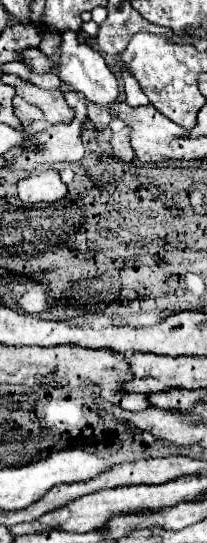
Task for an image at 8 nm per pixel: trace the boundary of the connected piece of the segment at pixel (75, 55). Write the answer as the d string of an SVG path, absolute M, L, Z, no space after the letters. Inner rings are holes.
M63 32L63 40L61 40L61 50L59 50L59 62L53 62L49 56L43 56L43 52L39 50L27 50L27 54L23 54L23 62L33 70L33 72L55 72L63 82L71 84L77 92L81 92L89 102L97 102L97 104L113 104L117 102L119 96L119 78L111 72L111 68L105 64L105 58L95 52L91 46L83 46L77 42L77 34L73 32Z

